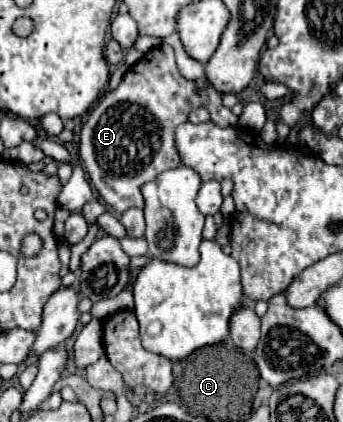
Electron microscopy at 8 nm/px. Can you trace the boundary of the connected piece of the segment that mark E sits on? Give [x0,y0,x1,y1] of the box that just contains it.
[78,46,206,214]

